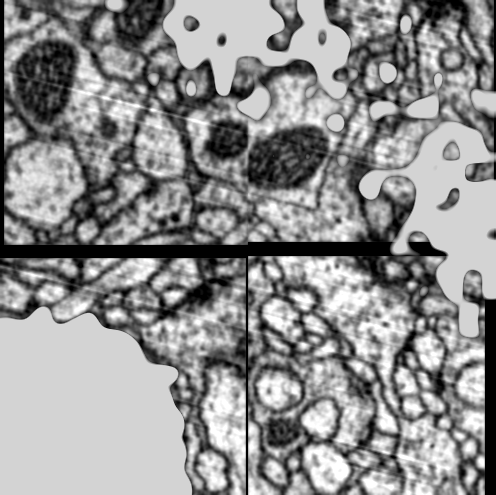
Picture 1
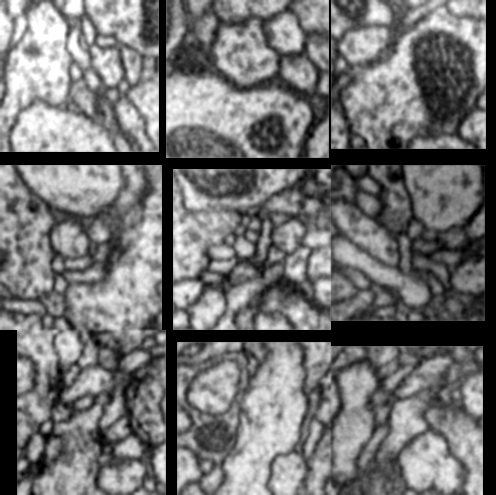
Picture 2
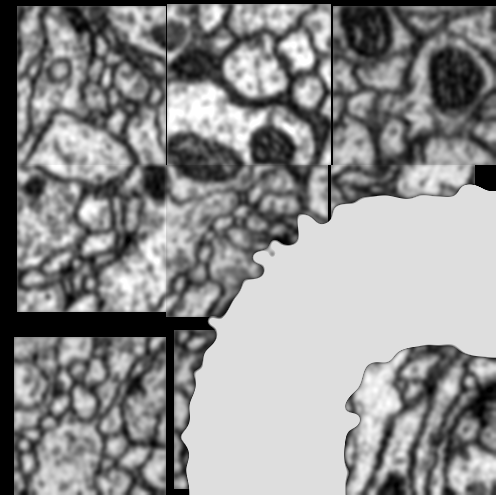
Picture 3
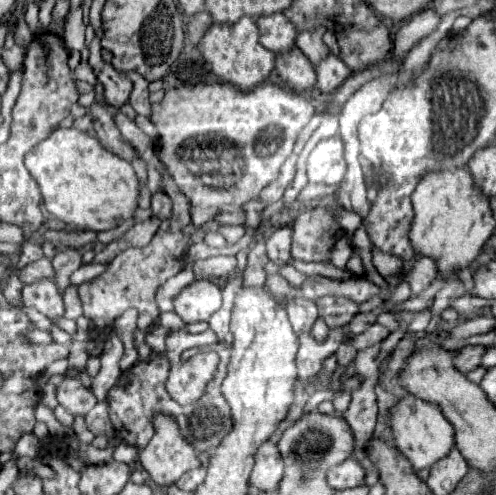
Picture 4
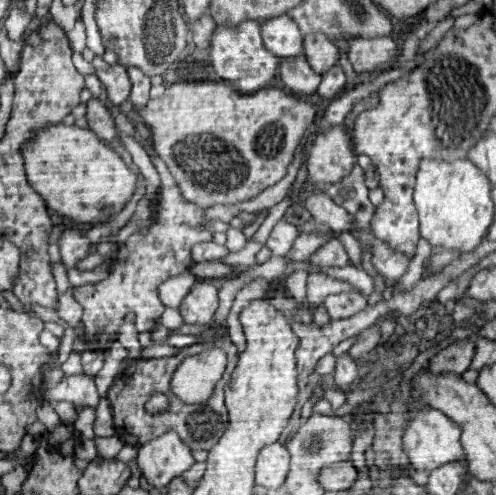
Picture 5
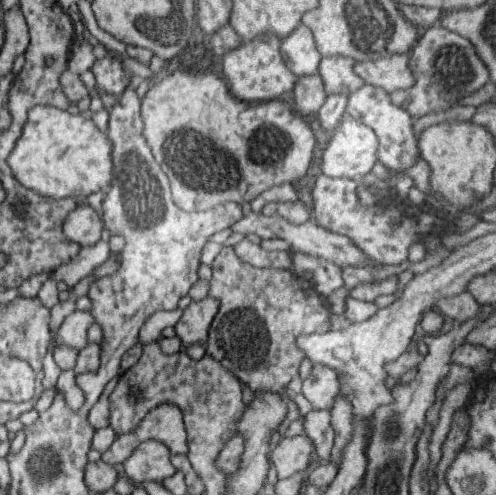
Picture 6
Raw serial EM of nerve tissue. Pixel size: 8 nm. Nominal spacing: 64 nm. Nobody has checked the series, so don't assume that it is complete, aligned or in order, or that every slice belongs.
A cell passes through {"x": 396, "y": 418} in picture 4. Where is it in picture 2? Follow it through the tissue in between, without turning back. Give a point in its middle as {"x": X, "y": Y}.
{"x": 427, "y": 466}

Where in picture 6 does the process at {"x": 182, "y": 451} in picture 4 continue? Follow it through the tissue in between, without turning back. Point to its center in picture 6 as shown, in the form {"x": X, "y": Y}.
{"x": 151, "y": 461}

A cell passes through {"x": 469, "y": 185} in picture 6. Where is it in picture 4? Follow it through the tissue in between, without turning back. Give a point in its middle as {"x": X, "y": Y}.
{"x": 453, "y": 219}

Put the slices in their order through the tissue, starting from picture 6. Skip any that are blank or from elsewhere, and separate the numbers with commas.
6, 3, 1, 2, 5, 4

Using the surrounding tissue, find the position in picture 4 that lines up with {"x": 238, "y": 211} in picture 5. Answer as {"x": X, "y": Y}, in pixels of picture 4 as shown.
{"x": 238, "y": 211}

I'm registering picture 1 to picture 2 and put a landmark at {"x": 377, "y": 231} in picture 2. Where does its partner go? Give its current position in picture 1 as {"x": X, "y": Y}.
{"x": 109, "y": 237}

